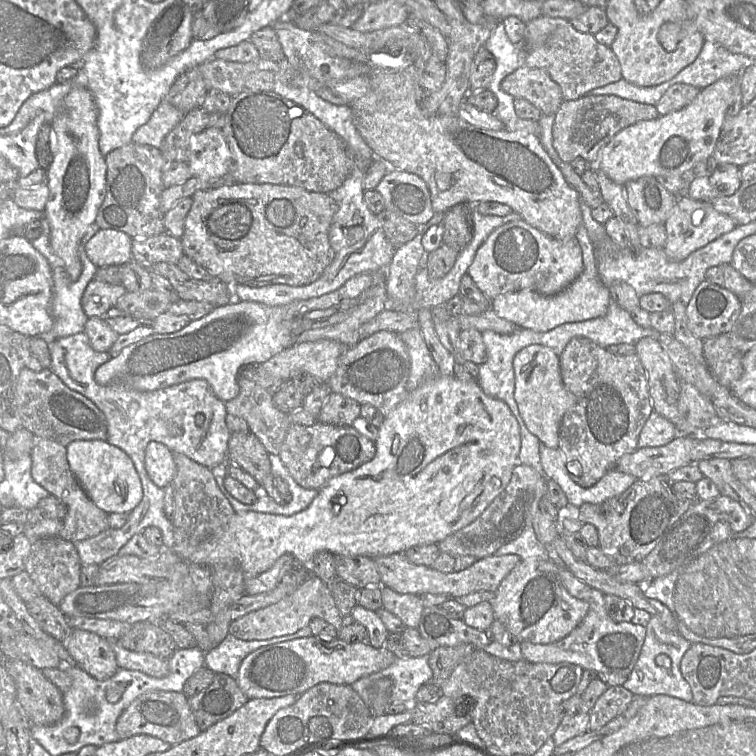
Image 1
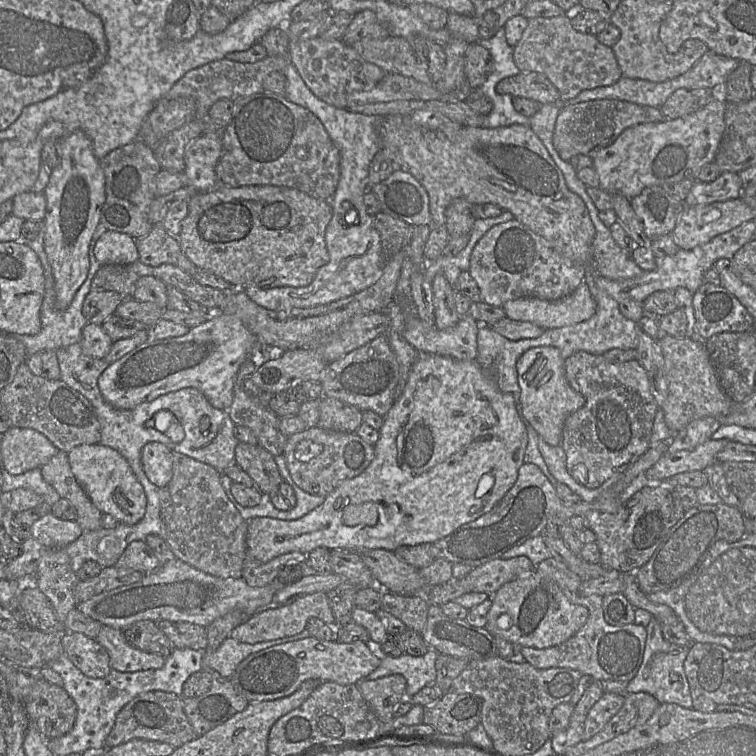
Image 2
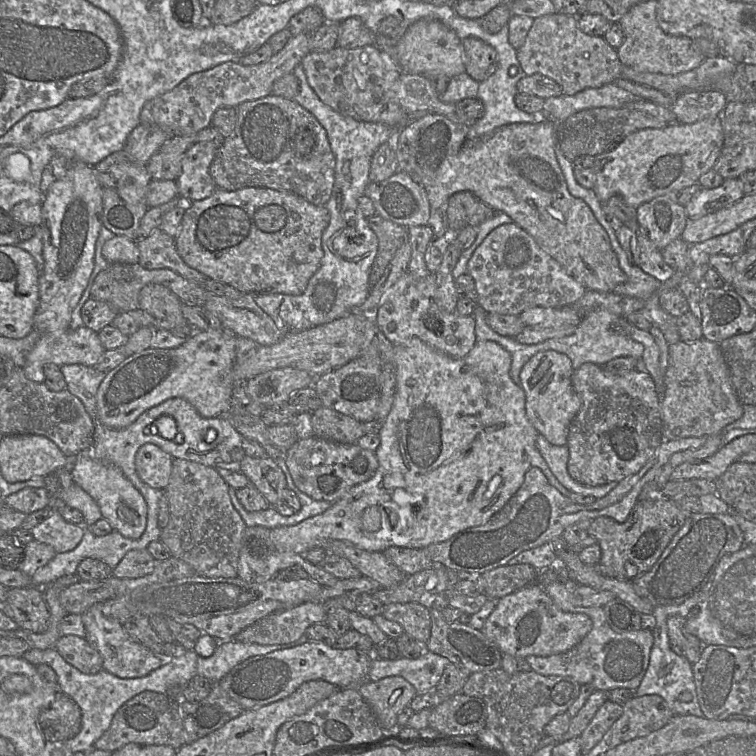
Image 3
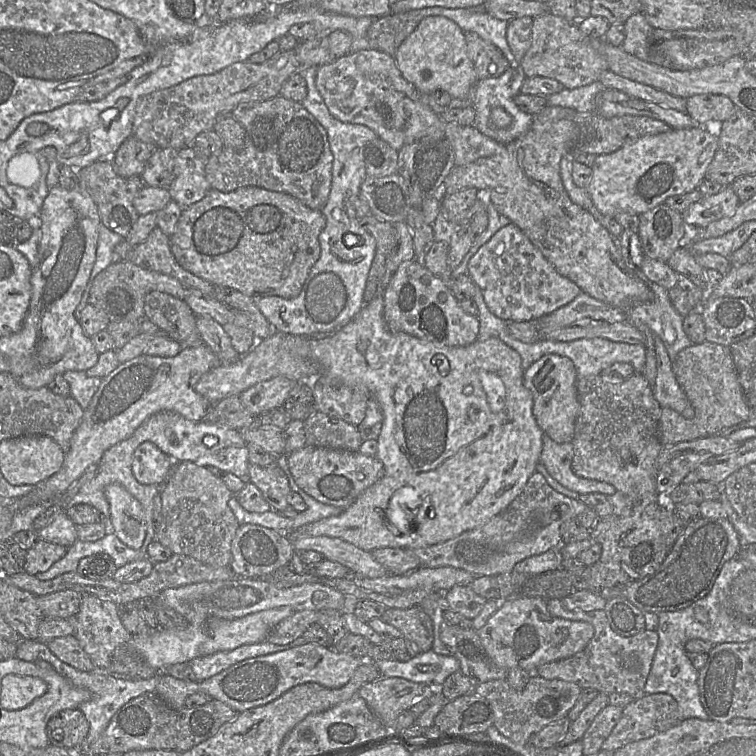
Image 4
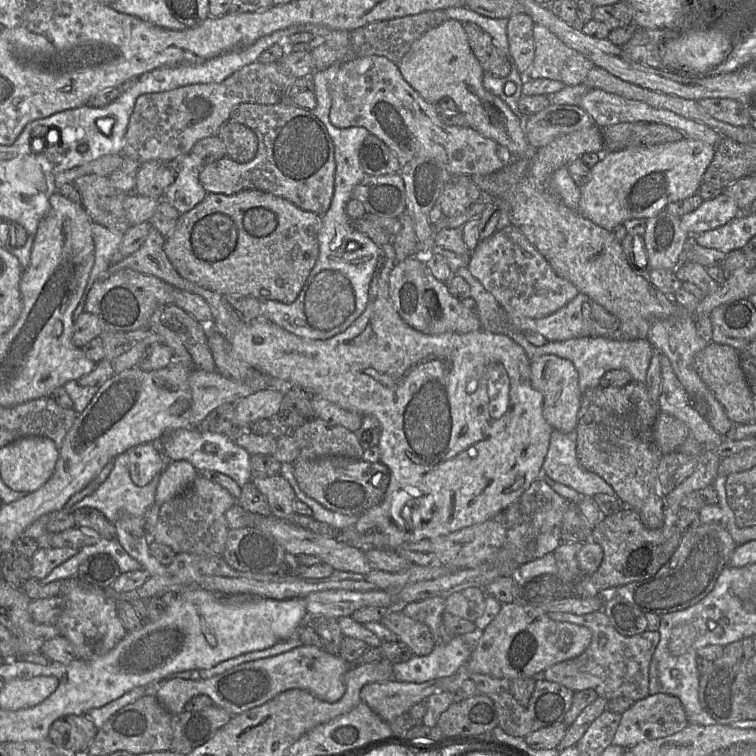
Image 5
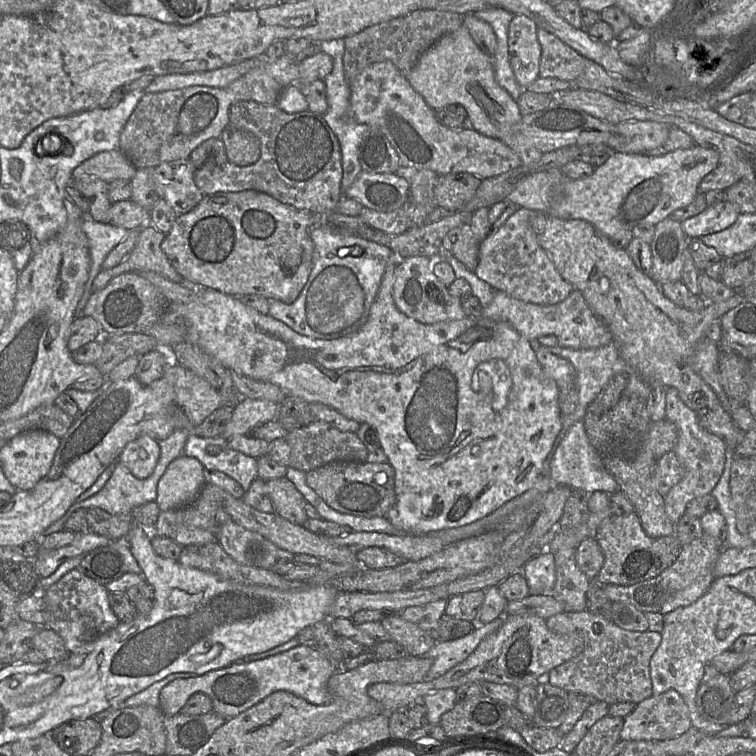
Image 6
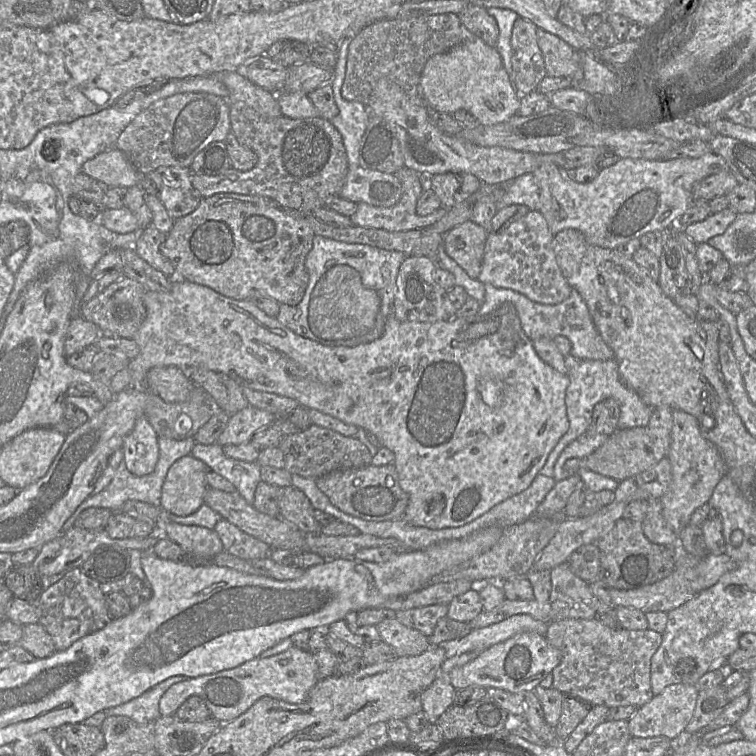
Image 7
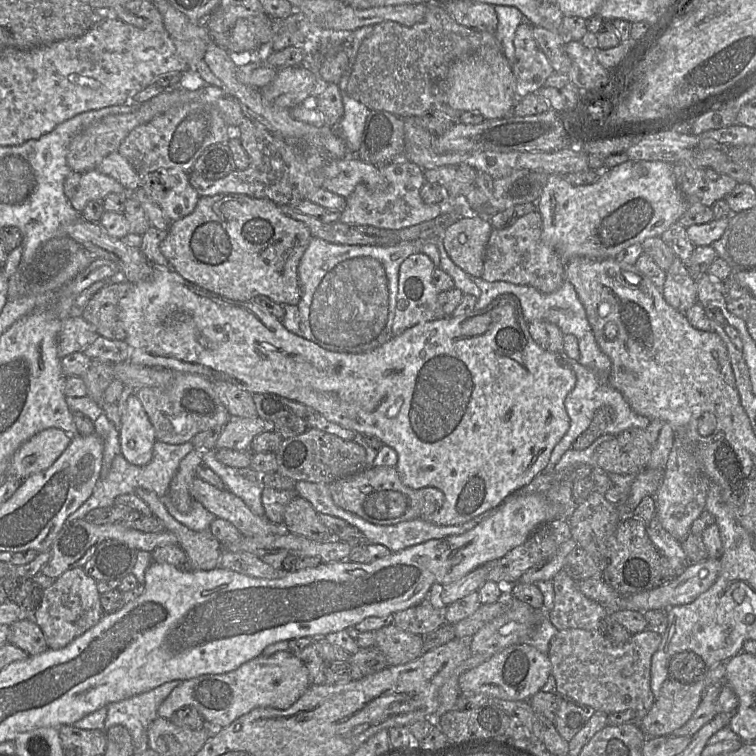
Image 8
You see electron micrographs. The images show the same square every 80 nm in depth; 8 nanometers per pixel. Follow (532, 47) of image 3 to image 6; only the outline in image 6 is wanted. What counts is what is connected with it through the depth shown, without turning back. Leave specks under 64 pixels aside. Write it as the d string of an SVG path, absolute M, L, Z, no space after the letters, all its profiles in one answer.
M538 28L537 38L541 45L539 77L574 82L585 71L588 59L557 36Z

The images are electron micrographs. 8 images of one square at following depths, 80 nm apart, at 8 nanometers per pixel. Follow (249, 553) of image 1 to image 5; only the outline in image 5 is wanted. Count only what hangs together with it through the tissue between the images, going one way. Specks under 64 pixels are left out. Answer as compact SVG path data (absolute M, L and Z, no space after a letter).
M392 243L385 245L381 250L381 260L378 261L369 287L367 306L343 332L328 339L305 339L265 318L260 318L251 321L241 320L240 326L228 342L235 355L254 370L279 379L287 386L297 386L311 395L321 396L343 409L362 416L373 415L378 419L381 428L378 443L379 461L389 468L390 482L382 502L361 514L354 528L361 535L378 531L389 538L389 544L399 546L482 523L505 510L538 478L554 429L543 417L543 395L531 385L531 361L523 347L507 335L491 333L482 328L466 334L446 332L440 335L426 335L413 329L401 319L389 295L390 273L397 264Z

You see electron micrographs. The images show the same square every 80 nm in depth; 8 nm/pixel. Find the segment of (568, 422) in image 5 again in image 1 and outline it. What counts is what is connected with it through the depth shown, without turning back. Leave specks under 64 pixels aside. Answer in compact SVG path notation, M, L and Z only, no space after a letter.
M529 345L521 349L513 360L514 398L527 429L549 448L559 446L559 428L564 414L577 402L564 386L559 356L543 345Z

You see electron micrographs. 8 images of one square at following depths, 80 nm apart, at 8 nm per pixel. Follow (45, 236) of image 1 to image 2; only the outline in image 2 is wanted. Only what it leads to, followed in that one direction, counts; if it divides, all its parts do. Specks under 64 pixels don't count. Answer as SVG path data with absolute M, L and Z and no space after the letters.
M39 222L39 234L34 240L25 240L21 239L23 243L28 245L38 256L44 273L45 279L45 294L44 299L41 306L40 317L41 317L41 330L34 335L13 335L15 336L22 344L25 346L27 352L27 358L35 353L41 353L45 350L56 351L59 348L67 347L73 343L77 343L81 341L82 330L84 326L88 323L85 316L82 313L82 305L83 299L85 297L86 292L90 292L91 290L91 280L93 280L96 271L96 262L97 259L94 255L93 249L89 249L89 260L90 267L88 271L87 278L84 283L76 292L72 302L65 310L58 310L56 308L56 293L55 293L55 285L54 285L54 277L52 273L52 268L49 263L47 254L44 249L44 235L45 235L45 226L43 222Z

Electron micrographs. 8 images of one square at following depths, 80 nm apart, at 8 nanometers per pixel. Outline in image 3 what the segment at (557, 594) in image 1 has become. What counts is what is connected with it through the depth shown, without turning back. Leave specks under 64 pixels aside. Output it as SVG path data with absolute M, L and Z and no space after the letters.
M531 583L498 599L495 609L488 616L481 631L497 645L502 654L509 654L516 659L525 659L530 655L546 657L566 652L580 643L591 629L592 620L589 616L562 611L541 586Z

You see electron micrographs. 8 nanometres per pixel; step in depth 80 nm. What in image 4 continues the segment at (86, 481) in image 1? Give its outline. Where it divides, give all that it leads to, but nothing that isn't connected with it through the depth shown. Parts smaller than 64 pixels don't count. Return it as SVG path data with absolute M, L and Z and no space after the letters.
M110 484L105 490L110 506L107 524L126 546L138 550L146 537L145 513L140 502L119 484Z

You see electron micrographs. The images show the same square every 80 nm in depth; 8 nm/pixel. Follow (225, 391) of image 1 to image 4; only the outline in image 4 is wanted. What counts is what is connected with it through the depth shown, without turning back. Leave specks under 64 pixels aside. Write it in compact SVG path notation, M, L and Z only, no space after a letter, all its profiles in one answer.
M203 343L185 347L174 357L142 354L119 364L103 378L90 405L84 410L61 469L29 494L11 501L11 508L24 509L66 492L86 471L98 465L106 450L129 438L142 423L158 412L176 412L194 422L205 420L212 405L197 393L195 386L202 375L219 364L217 356Z

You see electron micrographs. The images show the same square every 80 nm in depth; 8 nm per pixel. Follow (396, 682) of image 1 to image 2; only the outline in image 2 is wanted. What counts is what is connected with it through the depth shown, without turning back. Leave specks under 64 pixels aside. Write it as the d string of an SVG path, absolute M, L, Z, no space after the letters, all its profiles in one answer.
M434 649L420 657L403 654L400 657L382 655L380 666L363 680L371 681L392 674L400 674L406 679L406 695L412 698L423 687L434 685L436 680L436 659L440 653Z

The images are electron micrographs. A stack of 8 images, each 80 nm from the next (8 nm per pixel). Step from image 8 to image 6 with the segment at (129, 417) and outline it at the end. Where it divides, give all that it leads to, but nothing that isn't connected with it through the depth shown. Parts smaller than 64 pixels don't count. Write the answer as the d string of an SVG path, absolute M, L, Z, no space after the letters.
M142 435L126 444L119 460L137 479L148 478L155 470L160 458L159 441Z

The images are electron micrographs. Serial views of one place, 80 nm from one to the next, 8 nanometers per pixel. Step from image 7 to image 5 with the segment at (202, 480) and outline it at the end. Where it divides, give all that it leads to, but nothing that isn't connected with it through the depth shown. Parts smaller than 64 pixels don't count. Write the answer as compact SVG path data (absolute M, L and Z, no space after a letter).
M185 460L168 462L161 473L155 503L161 505L190 489L199 472Z

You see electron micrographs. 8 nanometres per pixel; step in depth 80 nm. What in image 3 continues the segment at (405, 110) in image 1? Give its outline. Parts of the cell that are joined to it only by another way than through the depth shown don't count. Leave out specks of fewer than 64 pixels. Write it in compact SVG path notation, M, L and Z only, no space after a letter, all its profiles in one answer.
M540 118L536 123L514 123L502 126L482 138L469 137L460 151L444 159L434 172L428 186L421 185L430 204L428 225L436 237L449 235L447 207L449 198L458 192L469 191L478 201L496 212L507 214L514 223L530 234L537 244L553 257L564 270L581 283L586 290L612 292L627 280L619 266L609 237L595 218L588 205L572 196L556 157L557 125L554 121Z

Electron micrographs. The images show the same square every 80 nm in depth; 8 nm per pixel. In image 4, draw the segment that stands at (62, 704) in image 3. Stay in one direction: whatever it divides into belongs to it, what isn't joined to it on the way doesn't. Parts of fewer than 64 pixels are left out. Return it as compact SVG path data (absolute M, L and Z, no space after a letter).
M78 708L62 710L50 718L46 731L50 744L77 754L82 752L80 749L89 732L89 722Z

